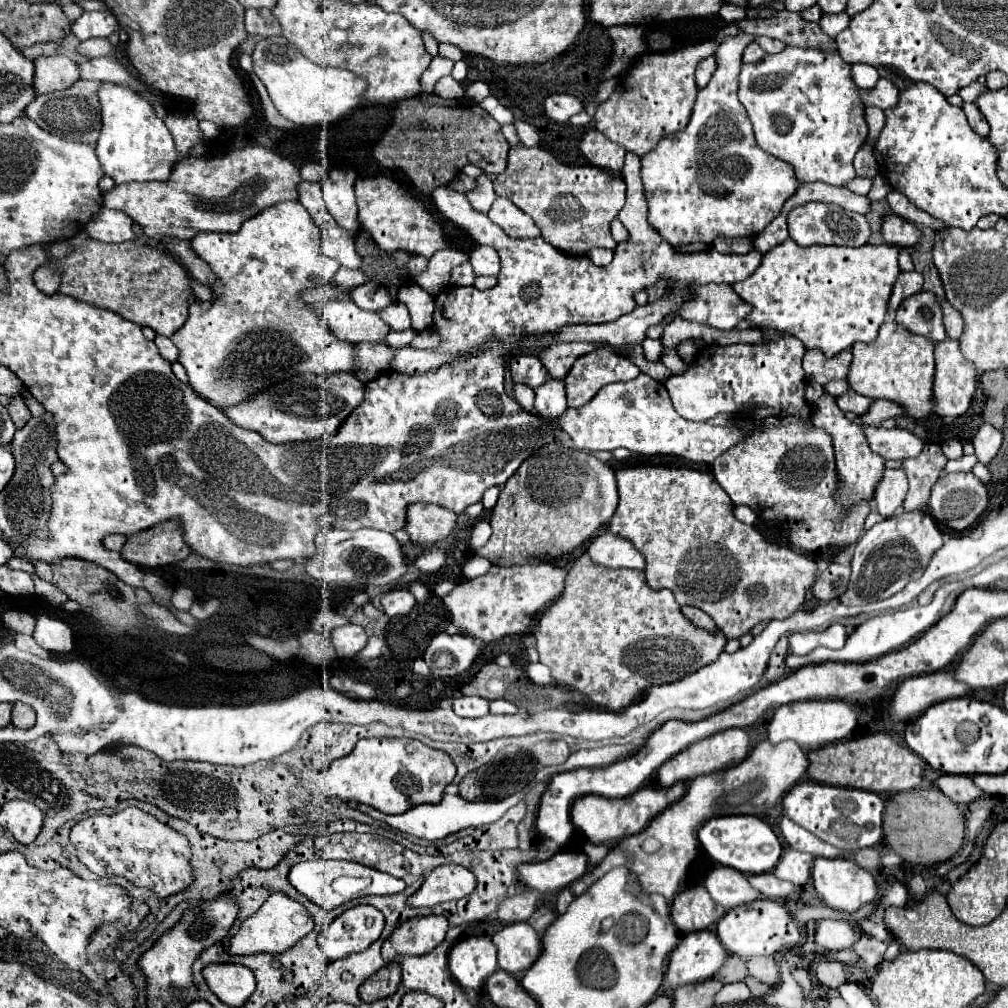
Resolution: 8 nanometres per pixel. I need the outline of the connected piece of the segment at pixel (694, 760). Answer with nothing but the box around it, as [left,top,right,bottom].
[659,728,749,788]

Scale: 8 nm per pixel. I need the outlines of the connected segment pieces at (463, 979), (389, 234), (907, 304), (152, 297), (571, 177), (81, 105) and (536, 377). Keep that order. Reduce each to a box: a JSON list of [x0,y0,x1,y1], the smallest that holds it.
[[449,936,497,988],[355,176,447,258],[895,292,947,342],[57,232,195,336],[493,146,625,254],[25,80,101,146],[509,352,549,388]]

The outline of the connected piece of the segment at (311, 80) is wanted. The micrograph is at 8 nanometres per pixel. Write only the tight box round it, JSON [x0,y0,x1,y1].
[253,36,367,126]

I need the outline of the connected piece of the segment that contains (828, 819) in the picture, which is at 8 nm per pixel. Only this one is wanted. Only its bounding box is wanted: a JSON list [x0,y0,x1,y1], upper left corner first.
[783,782,885,850]

